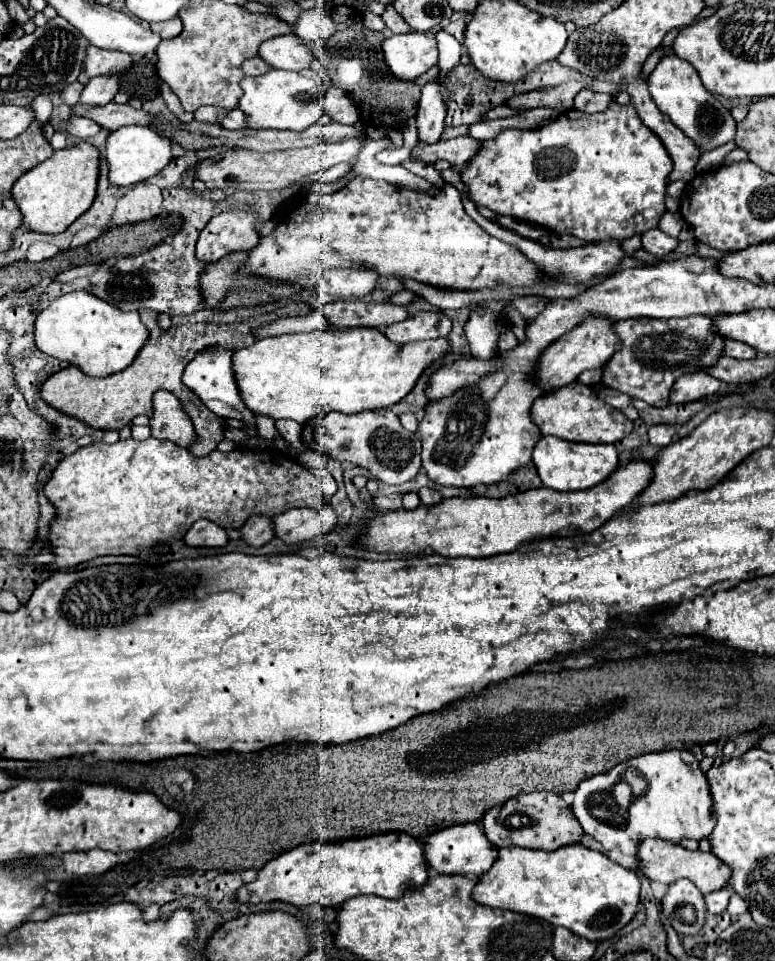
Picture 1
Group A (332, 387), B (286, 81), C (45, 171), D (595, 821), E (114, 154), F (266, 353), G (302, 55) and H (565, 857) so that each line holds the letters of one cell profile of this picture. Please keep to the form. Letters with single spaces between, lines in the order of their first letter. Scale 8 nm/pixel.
A F
B
C
D
E
G
H

